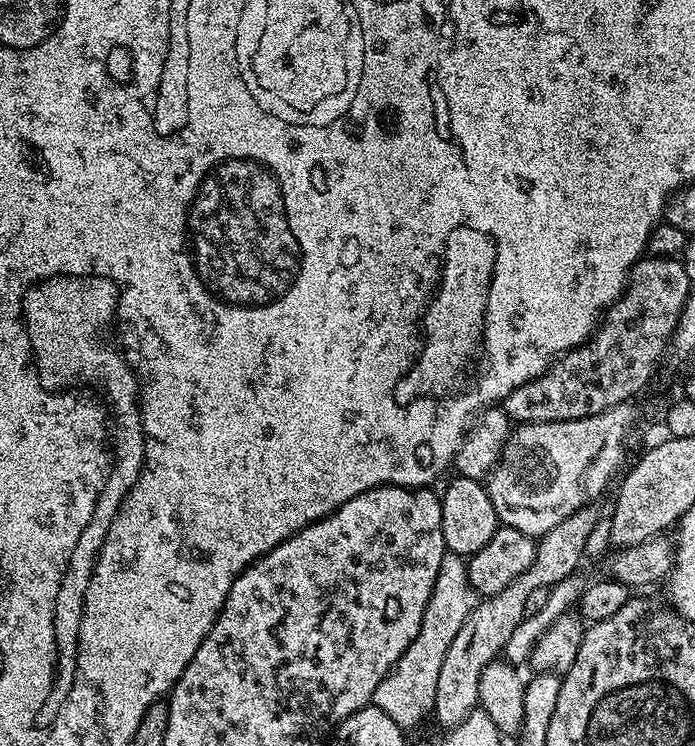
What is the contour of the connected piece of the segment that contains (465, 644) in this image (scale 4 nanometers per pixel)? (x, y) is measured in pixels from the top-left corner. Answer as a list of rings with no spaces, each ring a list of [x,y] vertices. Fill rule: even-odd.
[[[585,506],[570,514],[570,518],[554,526],[554,530],[539,537],[534,562],[530,562],[530,566],[522,570],[522,574],[518,574],[518,578],[514,578],[506,590],[498,590],[498,594],[485,596],[476,603],[446,651],[435,687],[432,712],[438,723],[445,724],[445,729],[462,723],[479,705],[478,678],[482,678],[482,670],[486,670],[486,666],[490,666],[490,662],[503,653],[506,642],[510,642],[510,634],[514,634],[514,630],[518,630],[524,621],[526,602],[531,592],[552,589],[556,583],[577,571],[580,559],[584,560],[586,556],[586,540],[590,530],[594,529],[601,517],[602,512],[596,506]]]

